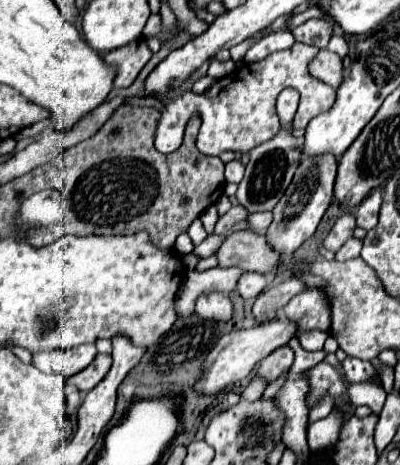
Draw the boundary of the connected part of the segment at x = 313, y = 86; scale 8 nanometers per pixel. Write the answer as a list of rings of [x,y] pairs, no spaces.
[[[296,42],[290,50],[276,52],[266,56],[260,62],[244,64],[240,68],[234,68],[228,76],[214,82],[206,92],[196,94],[192,90],[182,92],[168,104],[164,104],[164,110],[160,112],[160,120],[154,134],[154,146],[158,152],[169,154],[177,150],[184,136],[185,124],[196,112],[200,112],[202,126],[198,132],[198,150],[206,156],[220,156],[222,152],[240,152],[246,154],[264,140],[270,140],[280,130],[280,120],[276,114],[276,96],[284,88],[296,88],[300,92],[300,106],[292,120],[292,130],[306,128],[308,122],[318,116],[320,112],[326,112],[330,104],[336,100],[336,90],[318,78],[310,76],[308,62],[312,54],[316,54],[316,48],[308,48],[300,42]]]

